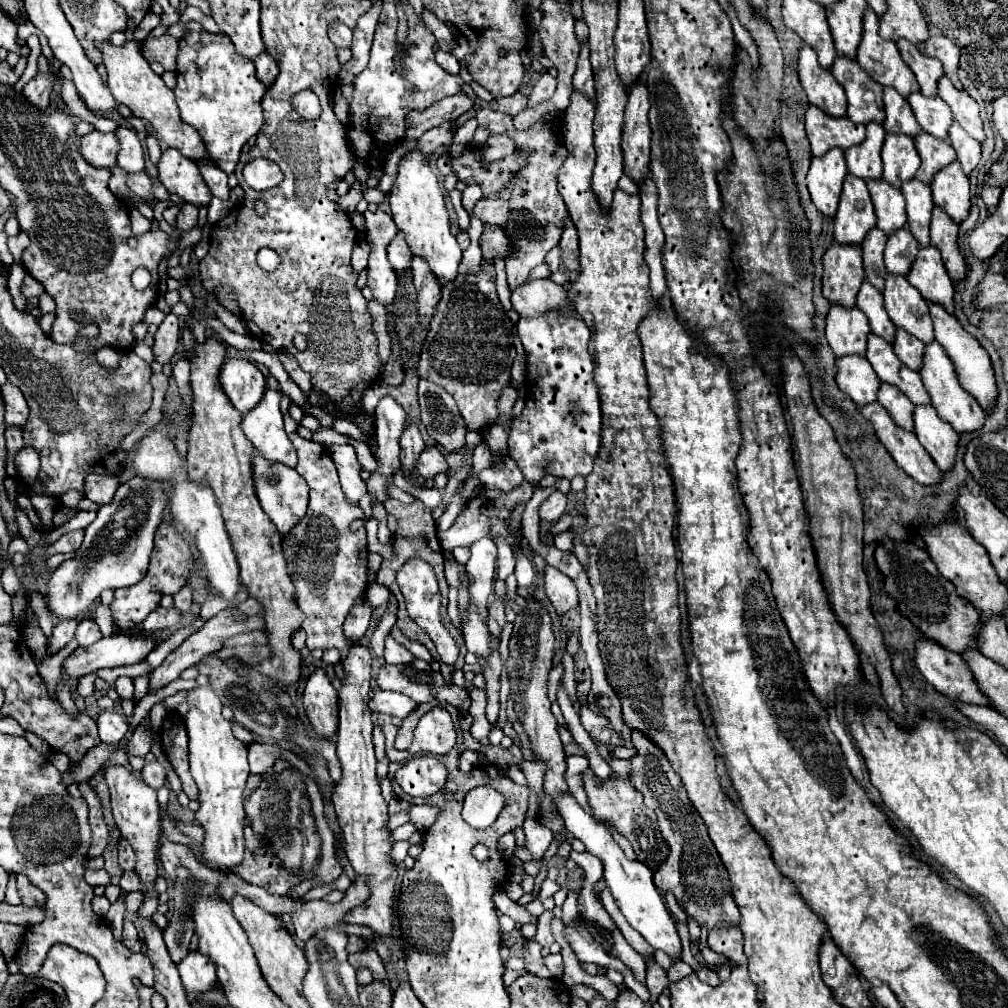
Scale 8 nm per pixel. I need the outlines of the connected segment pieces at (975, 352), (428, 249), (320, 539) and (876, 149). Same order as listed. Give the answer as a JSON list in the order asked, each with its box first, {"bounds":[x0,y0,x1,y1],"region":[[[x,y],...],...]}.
[{"bounds":[928,303,998,411],"region":[[[928,303],[930,307],[930,317],[934,321],[934,337],[938,339],[940,345],[944,345],[946,353],[950,355],[952,363],[956,365],[956,373],[960,375],[960,385],[976,397],[976,401],[982,405],[984,411],[992,409],[994,403],[996,403],[996,395],[998,395],[998,389],[996,389],[996,379],[994,379],[994,371],[992,371],[992,365],[990,365],[990,357],[988,353],[982,349],[982,345],[968,333],[962,329],[962,325],[958,323],[958,319],[954,315],[950,315],[942,305],[938,303]]]},{"bounds":[390,149,462,285],"region":[[[420,149],[408,151],[398,163],[398,177],[390,191],[392,219],[396,227],[406,235],[408,245],[414,255],[424,255],[428,259],[432,273],[440,279],[440,285],[458,275],[458,265],[462,259],[462,249],[456,243],[456,237],[450,233],[448,211],[444,203],[444,193],[438,183],[436,171],[430,167],[428,155]]]},{"bounds":[282,431,368,661],"region":[[[296,431],[288,435],[292,445],[298,451],[298,465],[296,471],[306,479],[308,487],[310,487],[310,503],[308,503],[308,511],[306,515],[290,529],[290,533],[286,537],[282,537],[282,553],[286,557],[288,563],[288,575],[292,577],[292,583],[296,587],[296,605],[304,611],[304,621],[302,621],[302,629],[306,631],[306,647],[310,651],[314,649],[330,649],[336,647],[340,649],[342,657],[340,661],[346,659],[348,651],[350,651],[350,643],[344,639],[342,635],[342,623],[346,619],[346,615],[350,613],[350,609],[360,603],[364,599],[366,593],[366,581],[368,581],[368,549],[366,549],[366,531],[358,529],[358,531],[350,531],[350,523],[358,517],[362,517],[362,509],[358,505],[350,505],[348,499],[344,497],[342,489],[340,489],[340,481],[338,481],[338,473],[336,473],[336,465],[328,453],[328,449],[320,443],[308,441],[304,437],[300,437]]]},{"bounds":[846,123,886,179],"region":[[[868,123],[866,125],[866,139],[846,149],[846,163],[848,171],[860,179],[880,179],[882,177],[882,161],[880,161],[880,149],[884,143],[886,131],[880,123]]]}]

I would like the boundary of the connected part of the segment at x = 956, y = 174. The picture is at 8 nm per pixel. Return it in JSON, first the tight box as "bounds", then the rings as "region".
{"bounds":[932,161,970,223],"region":[[[958,161],[942,167],[932,179],[932,197],[936,205],[942,205],[944,211],[956,221],[962,223],[970,211],[970,189],[968,175],[962,171]]]}

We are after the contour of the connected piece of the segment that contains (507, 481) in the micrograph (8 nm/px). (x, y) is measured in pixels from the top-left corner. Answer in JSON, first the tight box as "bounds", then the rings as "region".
{"bounds":[478,455,524,493],"region":[[[510,455],[504,457],[504,467],[488,467],[484,469],[478,479],[486,489],[496,489],[500,493],[510,493],[514,487],[524,483],[524,475],[520,473],[520,467],[514,463]]]}

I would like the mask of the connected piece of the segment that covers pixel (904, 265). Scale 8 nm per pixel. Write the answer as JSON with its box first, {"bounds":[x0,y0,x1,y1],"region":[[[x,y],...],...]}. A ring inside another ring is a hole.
{"bounds":[884,227,918,275],"region":[[[908,227],[896,229],[888,235],[886,251],[884,251],[884,263],[890,273],[906,275],[908,267],[912,267],[912,259],[916,259],[918,253],[918,241],[908,231]]]}

